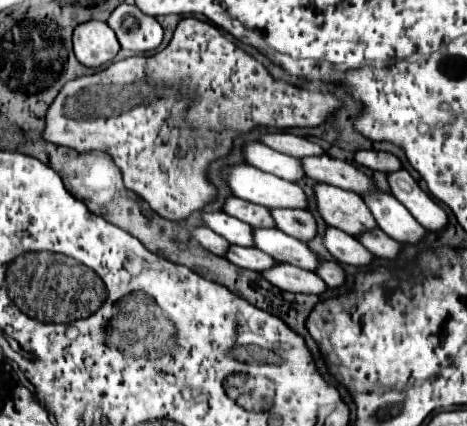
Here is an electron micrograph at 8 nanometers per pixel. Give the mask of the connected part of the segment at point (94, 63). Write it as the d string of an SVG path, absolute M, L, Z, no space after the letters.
M91 20L75 28L73 50L83 66L101 68L117 56L119 42L107 22Z

